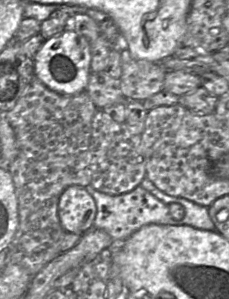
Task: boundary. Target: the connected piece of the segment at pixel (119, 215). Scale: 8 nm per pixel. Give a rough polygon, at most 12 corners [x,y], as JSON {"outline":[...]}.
{"outline":[[90,184],[93,227],[125,240],[148,224],[176,225],[169,205],[140,185],[108,195]]}

